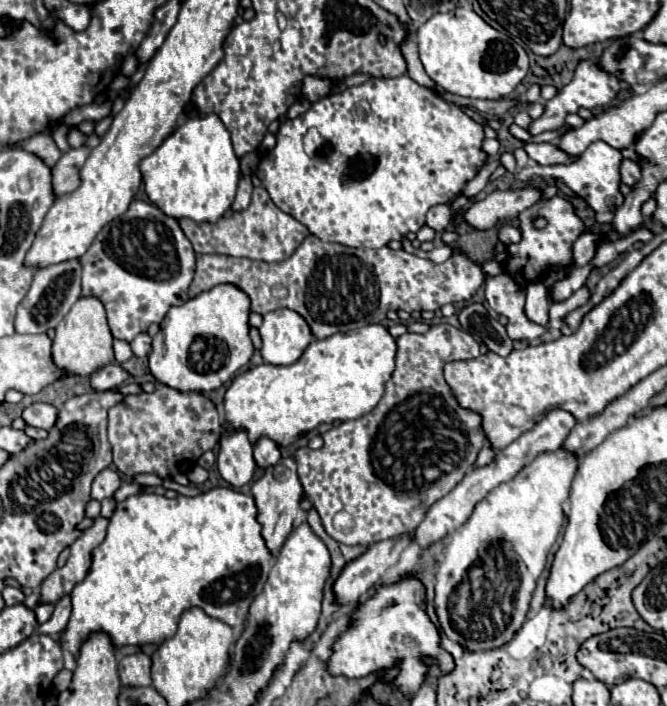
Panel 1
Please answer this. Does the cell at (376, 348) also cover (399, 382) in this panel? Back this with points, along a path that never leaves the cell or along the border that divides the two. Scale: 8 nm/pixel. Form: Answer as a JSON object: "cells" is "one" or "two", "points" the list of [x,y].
{"cells":"two","points":[[342,421],[355,420],[355,418],[364,416],[367,412],[373,410],[383,397],[385,384],[391,378],[393,370],[395,370],[396,339]]}

